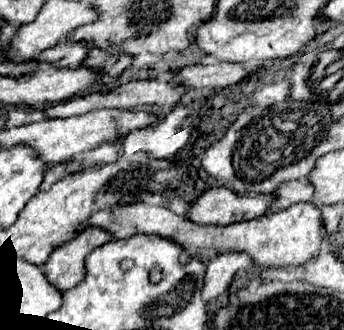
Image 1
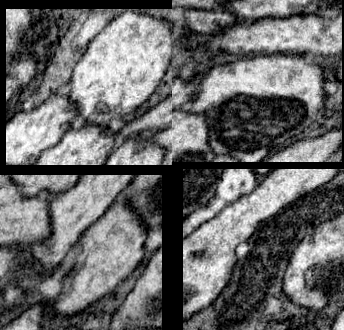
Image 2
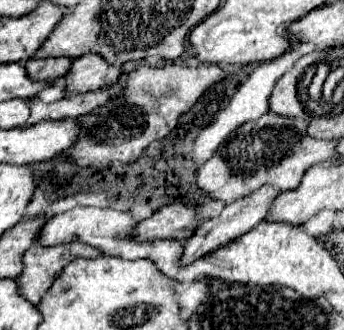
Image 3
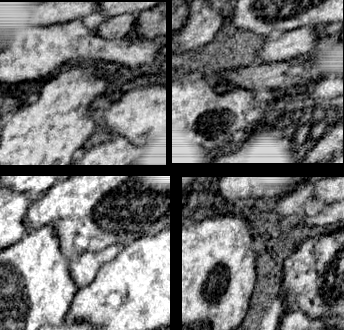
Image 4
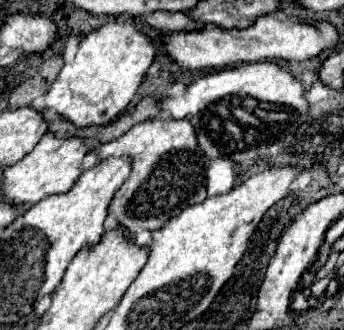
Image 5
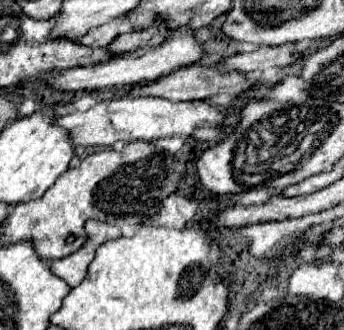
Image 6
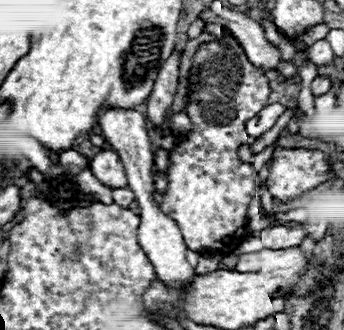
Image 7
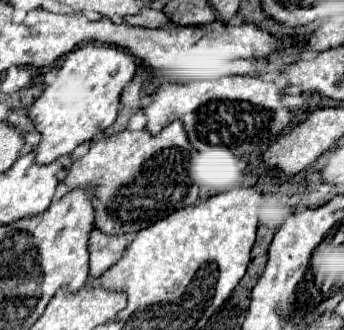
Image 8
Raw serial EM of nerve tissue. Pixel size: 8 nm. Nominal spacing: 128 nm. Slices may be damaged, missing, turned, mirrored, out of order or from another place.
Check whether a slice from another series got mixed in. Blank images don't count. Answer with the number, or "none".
7

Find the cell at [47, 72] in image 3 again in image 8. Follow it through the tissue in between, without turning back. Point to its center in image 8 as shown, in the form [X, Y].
[151, 18]

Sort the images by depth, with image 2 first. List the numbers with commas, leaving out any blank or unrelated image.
2, 5, 8, 4, 6, 1, 3

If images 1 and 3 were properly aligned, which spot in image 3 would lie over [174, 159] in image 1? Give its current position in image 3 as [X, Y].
[165, 165]

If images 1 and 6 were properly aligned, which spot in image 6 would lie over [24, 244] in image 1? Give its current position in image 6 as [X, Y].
[15, 250]

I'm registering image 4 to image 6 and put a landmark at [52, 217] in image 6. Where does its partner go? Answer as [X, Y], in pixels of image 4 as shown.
[50, 228]

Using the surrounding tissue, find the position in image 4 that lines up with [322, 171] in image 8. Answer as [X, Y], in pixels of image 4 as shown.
[332, 182]

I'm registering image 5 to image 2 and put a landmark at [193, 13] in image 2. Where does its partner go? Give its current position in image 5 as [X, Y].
[196, 16]

